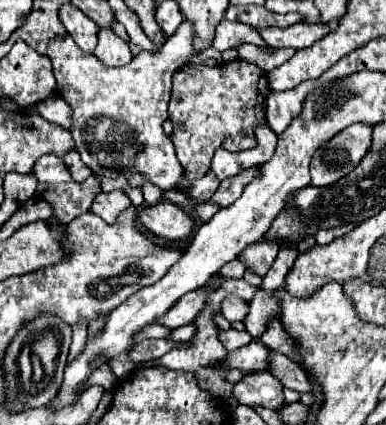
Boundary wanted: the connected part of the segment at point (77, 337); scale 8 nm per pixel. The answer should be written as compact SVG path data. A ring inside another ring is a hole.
M82 321L81 323L72 327L73 336L67 362L72 361L83 350L85 341L87 340L88 336L87 326L87 321Z

